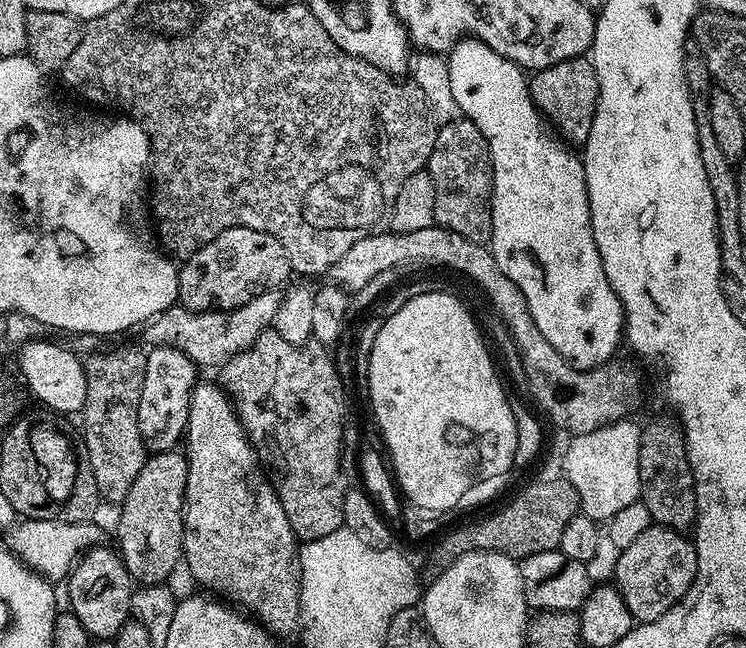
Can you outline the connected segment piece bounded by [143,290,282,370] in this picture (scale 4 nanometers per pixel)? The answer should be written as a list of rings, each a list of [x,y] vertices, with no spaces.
[[[276,290],[263,292],[250,298],[250,302],[233,308],[231,312],[191,312],[190,309],[183,306],[173,306],[160,313],[143,329],[144,336],[149,340],[149,345],[177,348],[185,352],[201,369],[213,368],[216,370],[230,358],[234,358],[240,352],[245,352],[256,339],[273,327],[273,320],[281,297],[281,293]]]

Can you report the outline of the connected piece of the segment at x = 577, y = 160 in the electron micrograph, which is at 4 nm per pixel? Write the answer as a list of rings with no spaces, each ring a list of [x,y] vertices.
[[[464,38],[447,53],[448,69],[450,70],[450,90],[454,94],[454,99],[458,102],[461,113],[470,122],[474,122],[481,131],[482,138],[485,139],[488,153],[491,156],[492,166],[492,238],[490,241],[490,251],[492,257],[502,266],[502,274],[522,290],[522,298],[526,298],[526,306],[530,310],[530,318],[534,318],[534,326],[542,330],[542,338],[562,354],[566,363],[573,368],[598,368],[602,364],[607,364],[613,359],[616,347],[622,344],[622,333],[624,331],[624,305],[621,304],[618,294],[610,286],[606,278],[606,270],[602,270],[602,258],[598,254],[598,246],[594,242],[592,233],[592,223],[590,222],[590,206],[588,205],[588,191],[586,190],[586,174],[584,173],[584,161],[579,155],[576,156],[571,147],[560,139],[559,135],[550,127],[544,119],[536,103],[532,100],[532,95],[528,89],[529,77],[525,69],[515,64],[512,60],[502,58],[490,46],[486,46],[481,40],[475,38]]]

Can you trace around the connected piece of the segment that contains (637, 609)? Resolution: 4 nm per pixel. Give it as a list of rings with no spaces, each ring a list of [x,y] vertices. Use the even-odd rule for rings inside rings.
[[[653,523],[651,527],[643,530],[642,534],[618,552],[616,557],[615,587],[620,589],[622,598],[630,610],[633,621],[645,624],[651,620],[657,620],[666,610],[670,610],[690,590],[690,586],[696,577],[696,545],[688,540],[683,531],[674,528],[663,528],[661,524]]]

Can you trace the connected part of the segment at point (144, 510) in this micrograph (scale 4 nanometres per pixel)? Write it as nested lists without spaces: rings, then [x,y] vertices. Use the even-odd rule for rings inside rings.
[[[183,451],[157,452],[144,461],[142,470],[130,486],[124,503],[119,505],[120,521],[116,524],[116,540],[121,560],[137,585],[162,584],[181,563],[184,555],[184,491],[188,477],[188,457]]]

